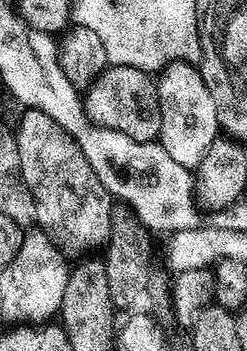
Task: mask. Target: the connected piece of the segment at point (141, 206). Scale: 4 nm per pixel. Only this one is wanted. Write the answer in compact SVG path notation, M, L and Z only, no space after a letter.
M82 96L76 99L76 108L82 109L80 112L68 112L68 124L62 125L62 128L74 138L95 176L113 199L131 208L143 225L153 233L166 232L165 234L171 236L178 231L201 226L201 209L195 199L174 200L179 188L189 189L193 185L191 169L175 162L158 140L130 139L120 131L96 124L85 110Z

